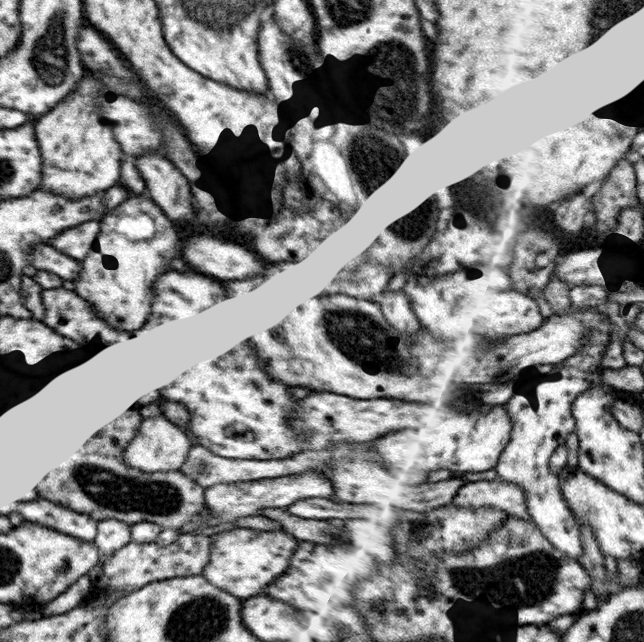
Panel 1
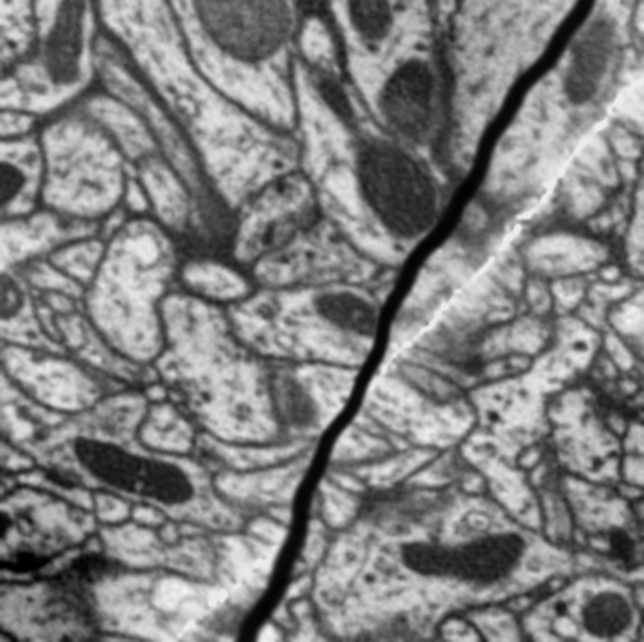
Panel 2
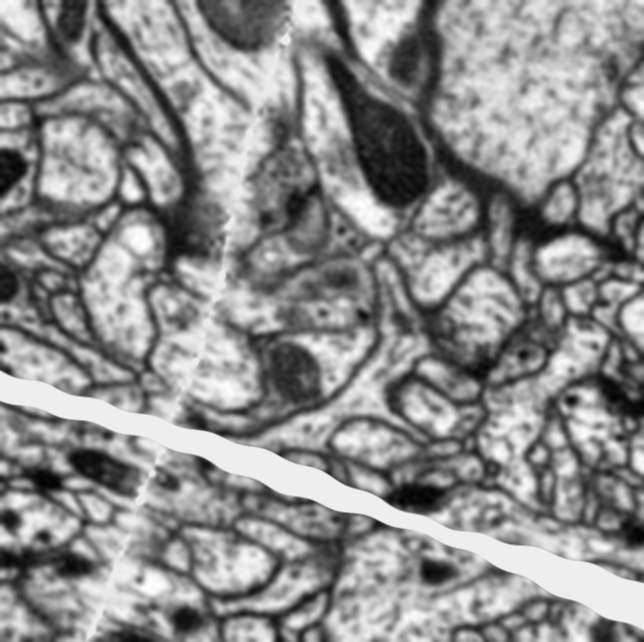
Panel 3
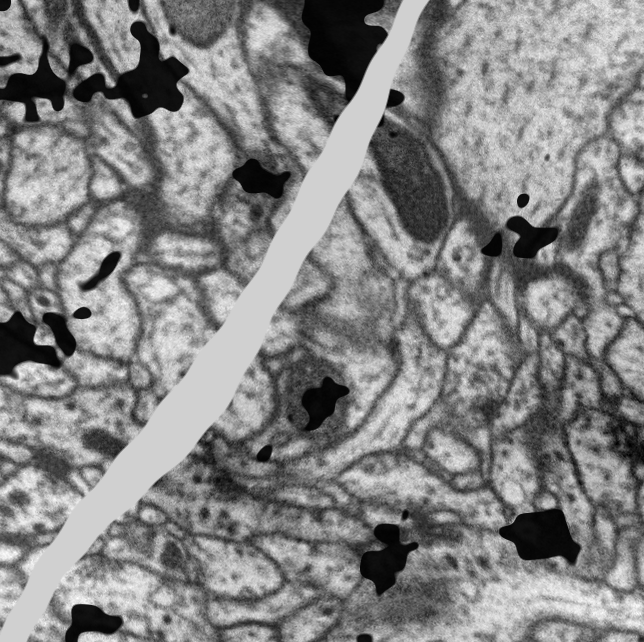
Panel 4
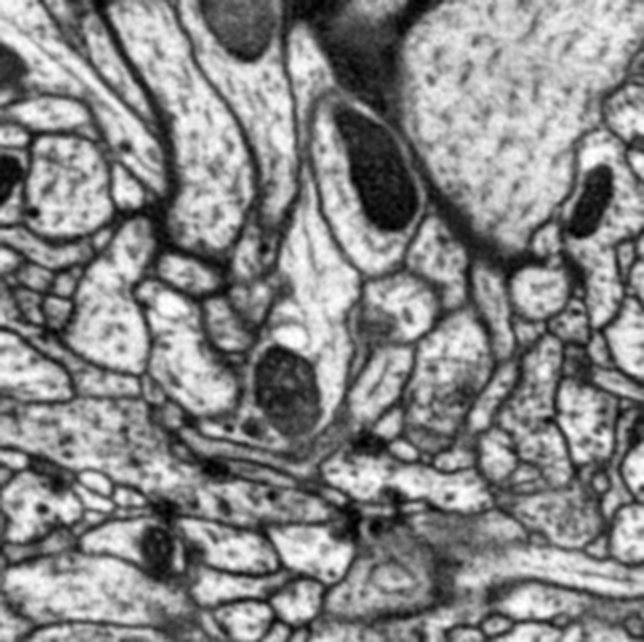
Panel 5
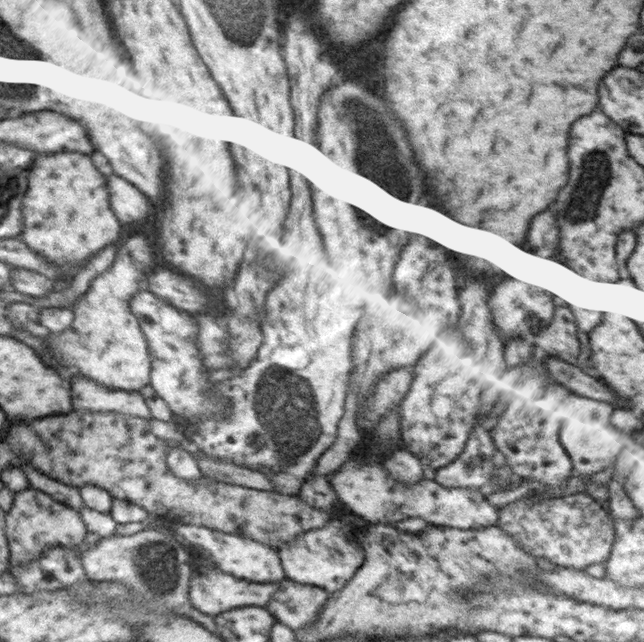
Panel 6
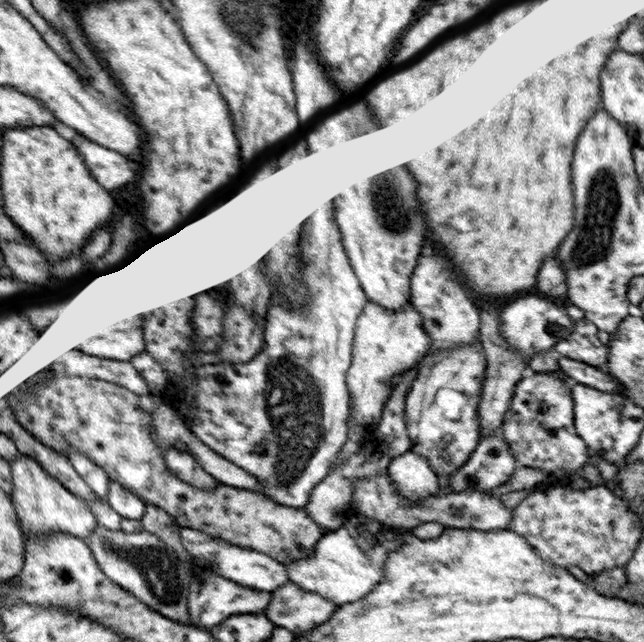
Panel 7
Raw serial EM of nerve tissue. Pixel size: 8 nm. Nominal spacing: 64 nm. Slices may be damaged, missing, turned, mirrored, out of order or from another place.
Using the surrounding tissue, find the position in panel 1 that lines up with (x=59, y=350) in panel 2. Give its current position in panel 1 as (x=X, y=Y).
(x=34, y=320)

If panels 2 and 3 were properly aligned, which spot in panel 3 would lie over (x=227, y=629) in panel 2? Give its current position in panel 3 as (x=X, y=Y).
(x=195, y=635)

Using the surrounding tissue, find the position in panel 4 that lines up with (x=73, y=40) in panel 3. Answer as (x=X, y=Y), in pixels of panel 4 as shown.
(x=53, y=45)

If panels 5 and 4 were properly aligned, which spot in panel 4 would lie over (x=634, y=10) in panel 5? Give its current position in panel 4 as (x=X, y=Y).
(x=643, y=13)

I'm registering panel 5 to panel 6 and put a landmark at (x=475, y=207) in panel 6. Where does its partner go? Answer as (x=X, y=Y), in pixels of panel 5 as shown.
(x=477, y=223)

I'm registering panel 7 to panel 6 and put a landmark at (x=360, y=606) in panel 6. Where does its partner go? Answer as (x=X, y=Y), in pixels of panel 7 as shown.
(x=376, y=619)

